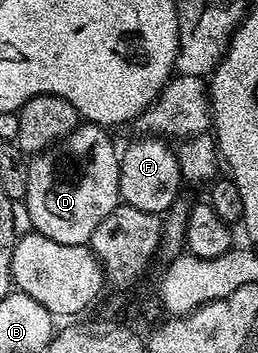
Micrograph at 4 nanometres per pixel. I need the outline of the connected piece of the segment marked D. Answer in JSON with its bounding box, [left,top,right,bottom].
[22,121,120,245]

